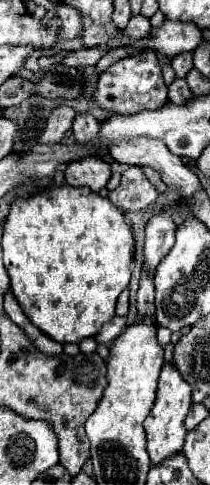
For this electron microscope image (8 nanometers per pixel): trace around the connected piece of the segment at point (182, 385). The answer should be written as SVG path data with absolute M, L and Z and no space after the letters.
M165 364L159 376L159 388L157 388L157 400L153 404L151 414L145 418L145 434L147 434L147 452L151 456L153 464L159 464L175 454L181 452L185 442L185 416L191 408L191 386L181 378L181 374L175 370L173 364Z

